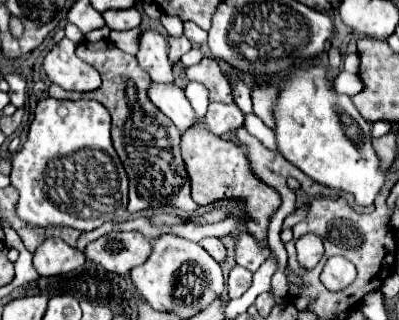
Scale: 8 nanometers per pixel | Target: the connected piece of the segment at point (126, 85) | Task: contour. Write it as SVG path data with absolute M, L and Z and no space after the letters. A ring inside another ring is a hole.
M83 41L77 45L77 57L99 71L103 79L101 87L89 93L67 93L61 87L49 87L49 95L55 99L95 99L107 107L113 119L113 147L129 177L129 213L137 213L147 207L175 207L187 217L193 217L199 205L191 199L191 181L179 149L181 135L173 125L161 123L159 109L149 101L149 73L139 67L137 57L117 49L111 41Z

